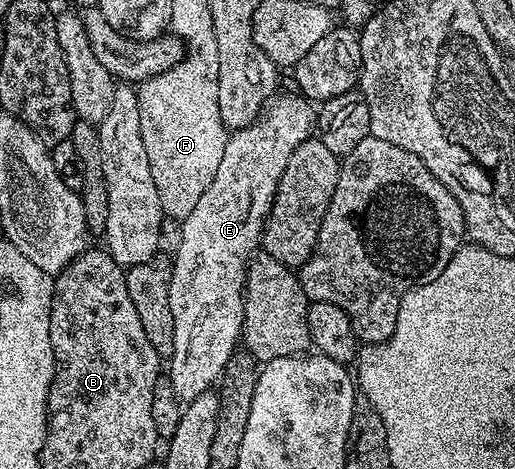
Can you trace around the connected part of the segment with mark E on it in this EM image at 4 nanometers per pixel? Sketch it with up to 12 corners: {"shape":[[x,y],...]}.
{"shape":[[278,93],[225,140],[172,252],[190,403],[238,350],[245,271],[315,107]]}

